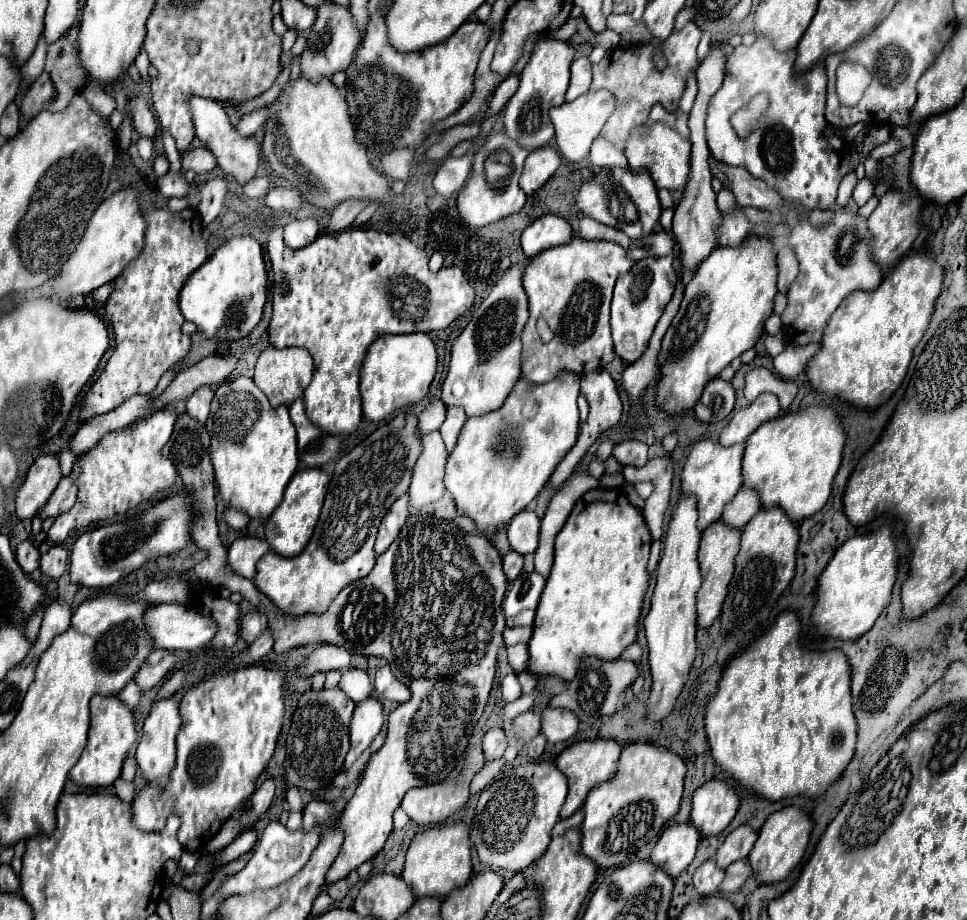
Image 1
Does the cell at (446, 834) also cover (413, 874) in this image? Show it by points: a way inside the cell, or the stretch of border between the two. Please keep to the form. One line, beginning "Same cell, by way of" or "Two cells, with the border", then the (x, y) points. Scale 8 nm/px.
Same cell, by way of (415, 874)

